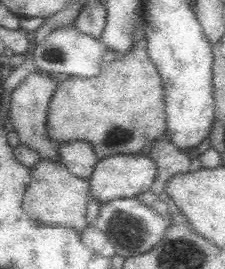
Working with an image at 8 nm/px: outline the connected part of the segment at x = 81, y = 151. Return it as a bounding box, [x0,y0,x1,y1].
[55,140,99,180]

